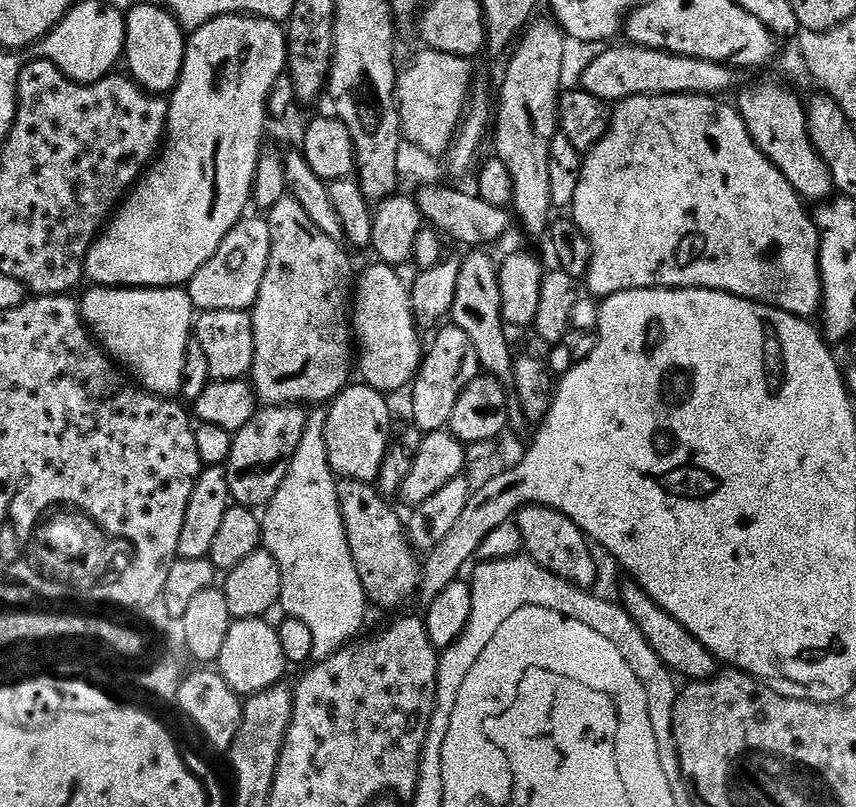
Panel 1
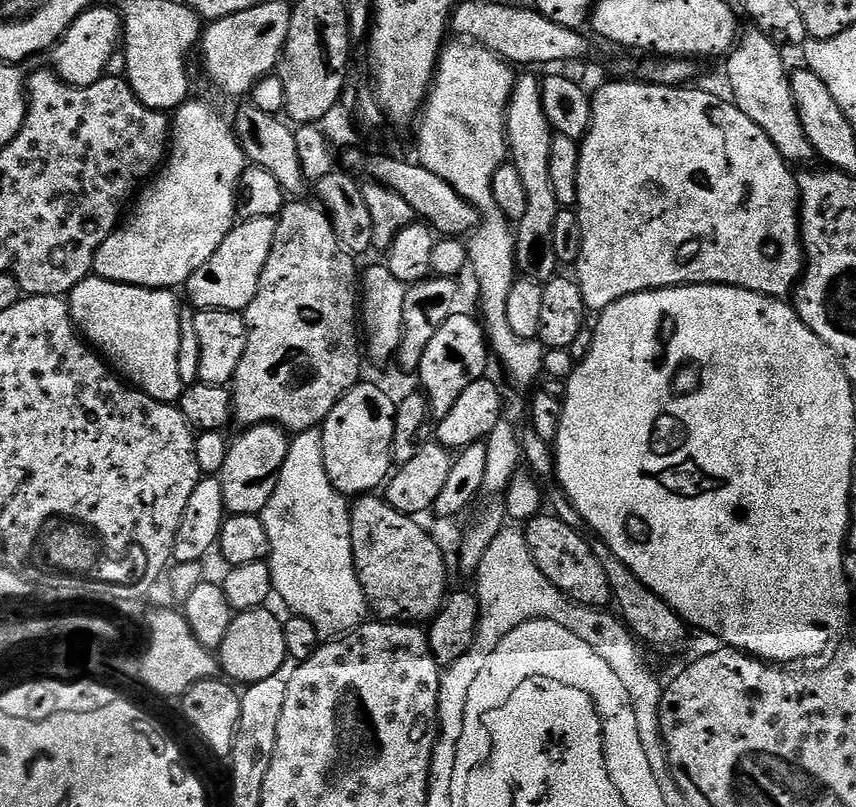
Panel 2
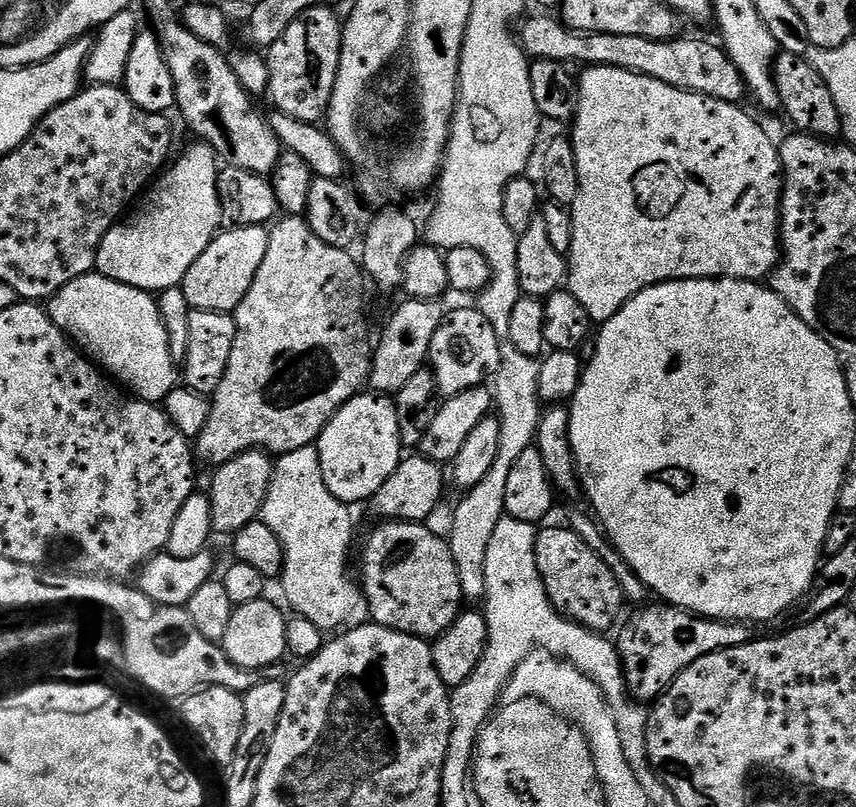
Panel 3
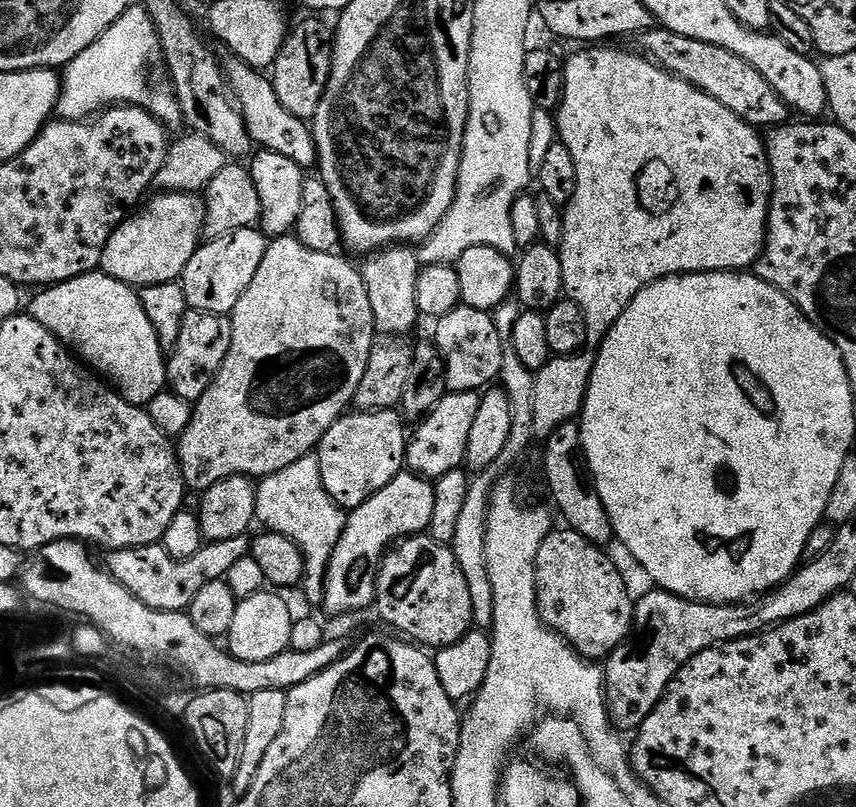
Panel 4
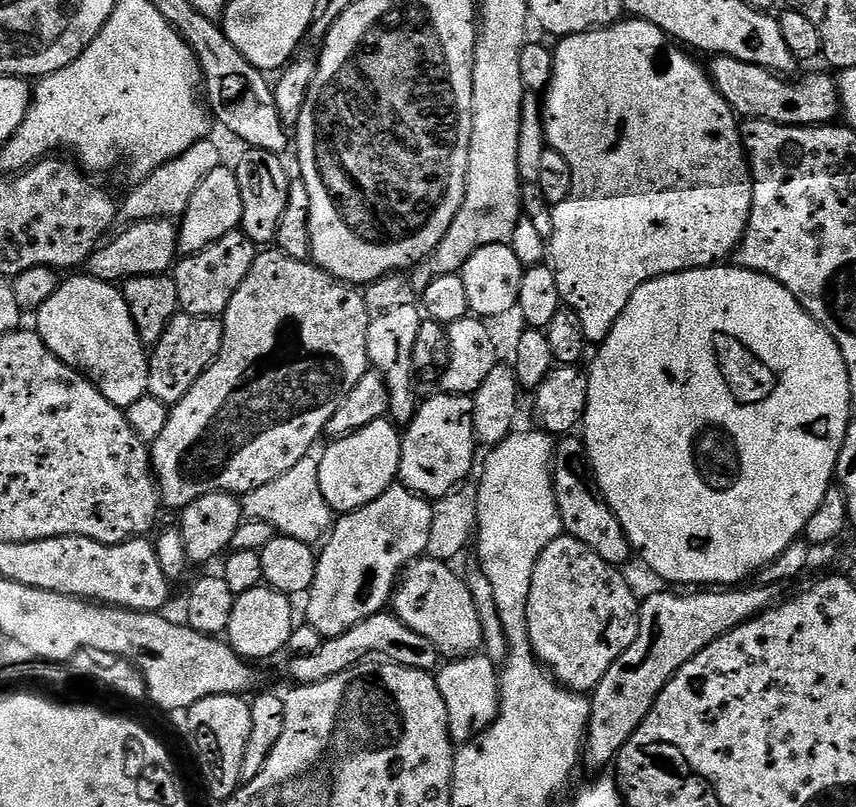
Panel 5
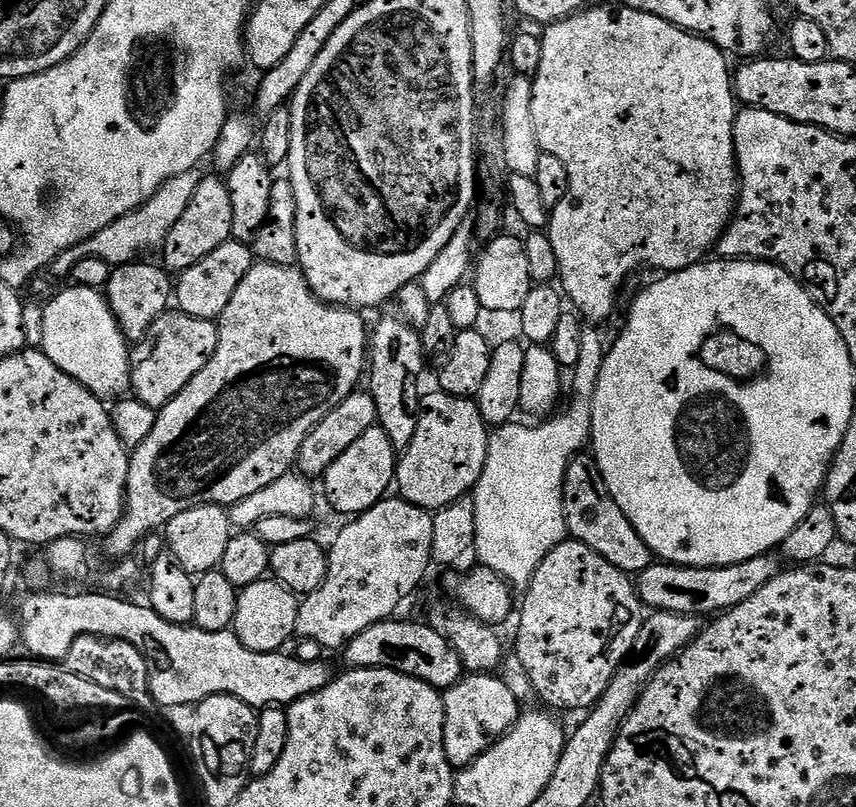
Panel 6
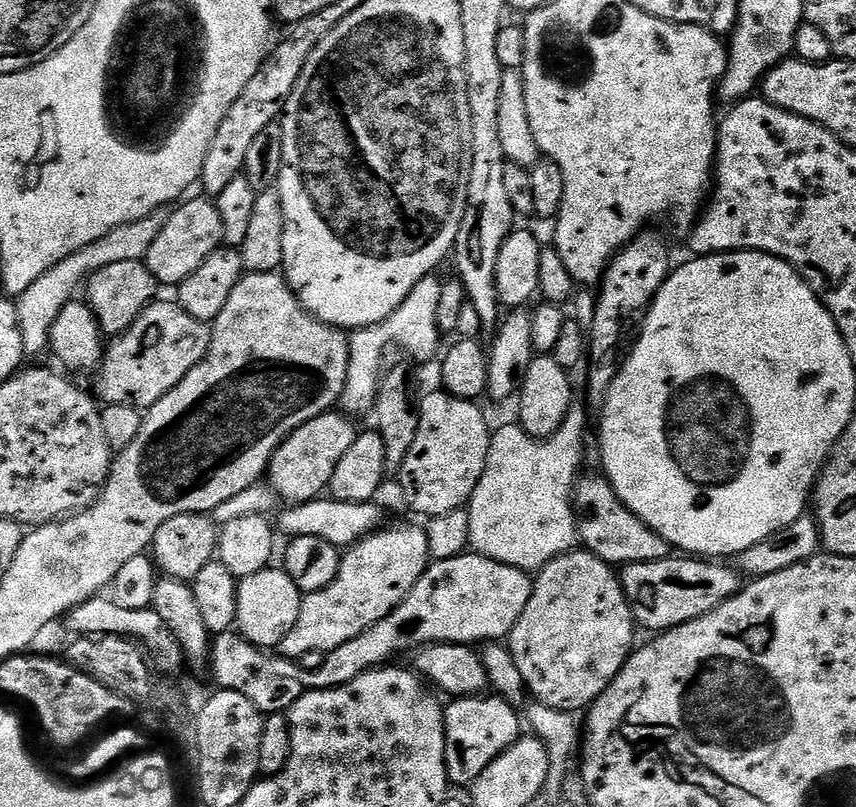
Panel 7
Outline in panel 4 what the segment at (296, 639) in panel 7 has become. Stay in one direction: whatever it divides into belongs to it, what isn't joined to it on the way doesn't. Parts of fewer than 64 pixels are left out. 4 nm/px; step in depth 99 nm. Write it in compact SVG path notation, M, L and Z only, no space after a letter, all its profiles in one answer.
M399 472L394 482L382 486L362 506L347 513L342 538L334 546L334 554L328 563L324 579L322 608L332 616L344 616L347 612L371 609L376 602L376 576L386 553L401 540L429 531L434 517L436 485L414 472Z

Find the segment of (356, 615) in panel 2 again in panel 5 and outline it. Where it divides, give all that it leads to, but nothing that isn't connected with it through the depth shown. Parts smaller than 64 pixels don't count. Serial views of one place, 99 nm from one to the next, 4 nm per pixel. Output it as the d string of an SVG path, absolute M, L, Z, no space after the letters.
M306 455L302 462L298 462L298 466L282 474L282 478L274 478L274 482L266 482L266 486L258 486L258 490L243 493L245 517L266 522L279 535L298 538L298 542L315 545L323 541L333 527L334 513L326 498L322 498L322 486L318 486L319 465L315 455Z

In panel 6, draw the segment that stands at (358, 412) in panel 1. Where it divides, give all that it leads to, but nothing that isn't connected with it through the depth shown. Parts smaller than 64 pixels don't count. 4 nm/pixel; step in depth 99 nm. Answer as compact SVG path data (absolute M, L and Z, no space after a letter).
M379 426L366 430L366 434L362 434L354 446L342 450L342 454L338 454L338 458L334 458L332 465L324 471L323 499L325 496L329 506L334 511L341 512L344 518L355 518L389 495L388 487L393 487L397 463L398 450L390 438L386 438L384 431Z

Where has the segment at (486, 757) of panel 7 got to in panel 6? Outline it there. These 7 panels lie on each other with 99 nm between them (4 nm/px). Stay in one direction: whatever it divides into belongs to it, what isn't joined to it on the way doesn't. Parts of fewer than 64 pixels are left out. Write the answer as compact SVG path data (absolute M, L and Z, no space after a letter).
M468 674L443 693L444 749L453 769L461 770L499 743L522 715L522 705L496 674Z

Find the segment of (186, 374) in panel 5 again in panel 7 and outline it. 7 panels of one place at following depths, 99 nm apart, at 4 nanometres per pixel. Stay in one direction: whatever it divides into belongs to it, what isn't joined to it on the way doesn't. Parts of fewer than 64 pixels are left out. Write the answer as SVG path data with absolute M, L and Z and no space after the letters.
M157 299L138 314L130 330L115 337L105 347L95 373L95 399L104 406L117 404L141 410L151 408L154 402L170 394L170 390L174 390L174 386L178 386L178 382L182 382L198 362L204 360L211 337L211 327L205 321L190 318L179 303Z

